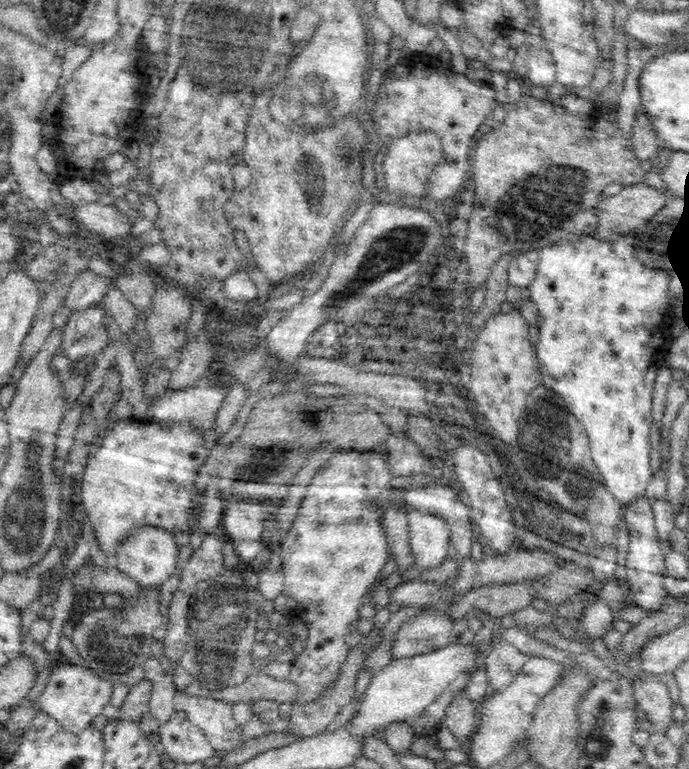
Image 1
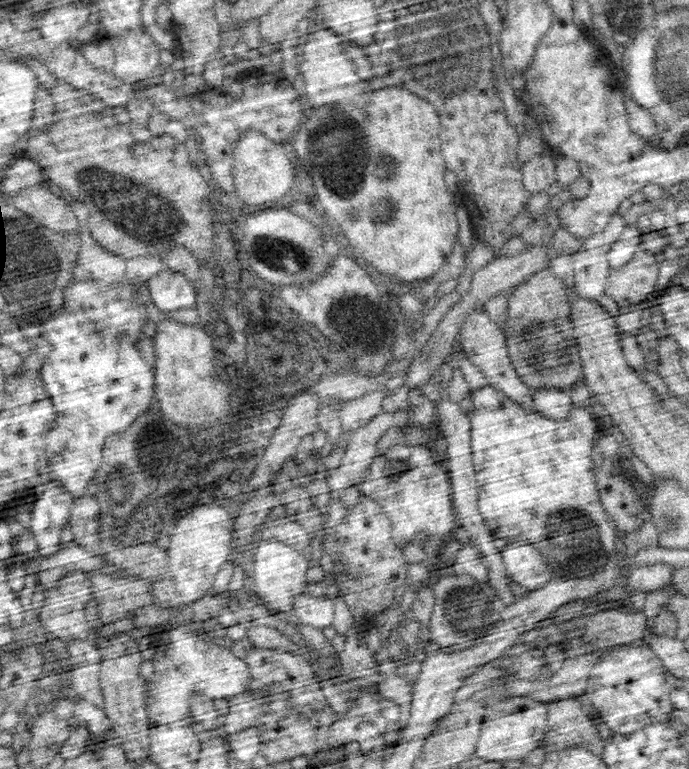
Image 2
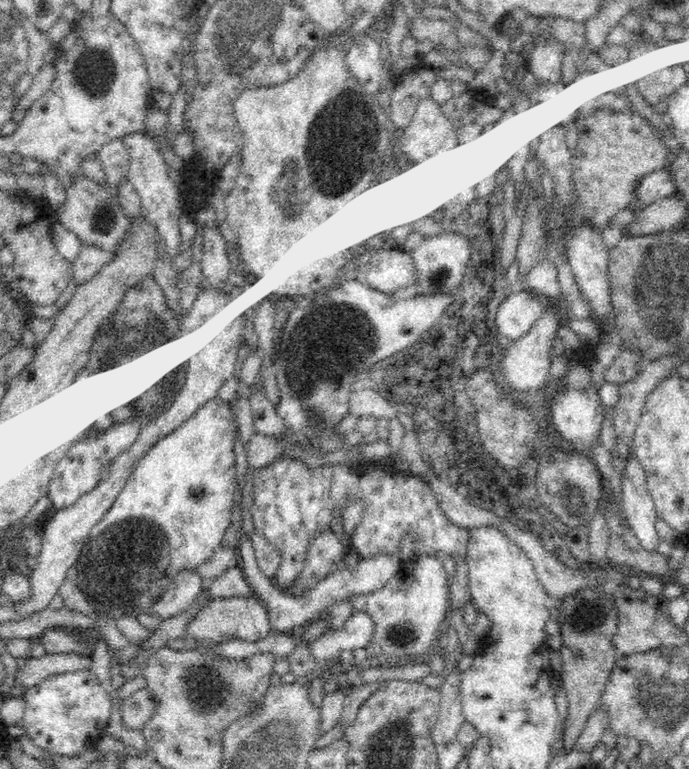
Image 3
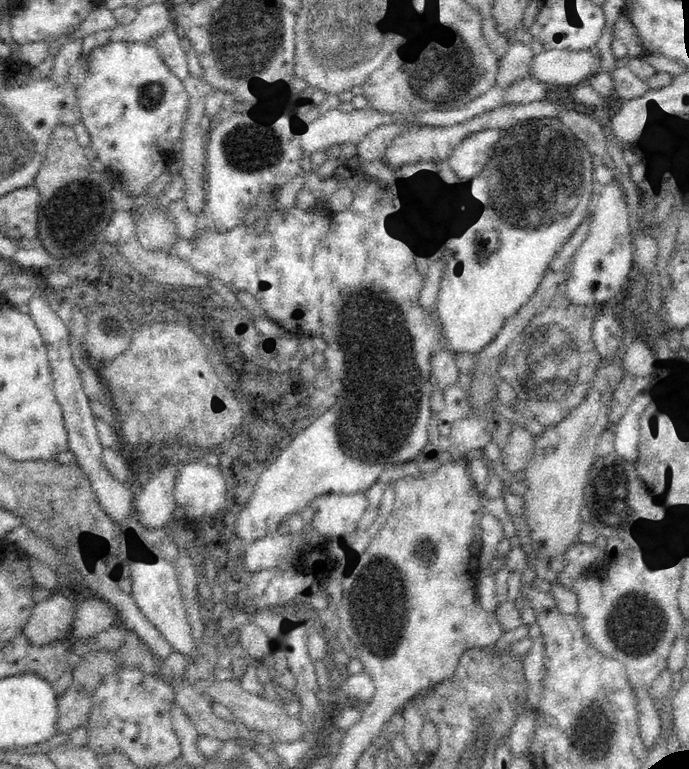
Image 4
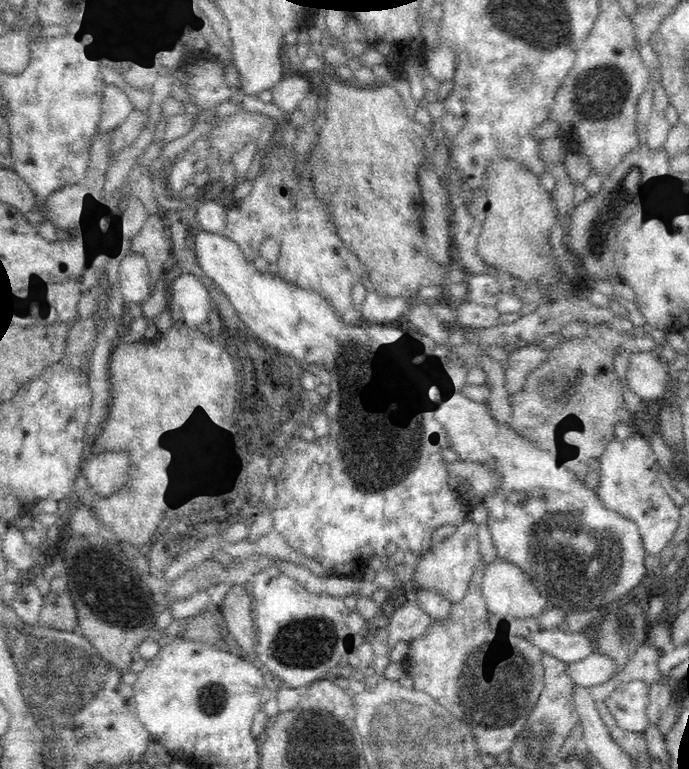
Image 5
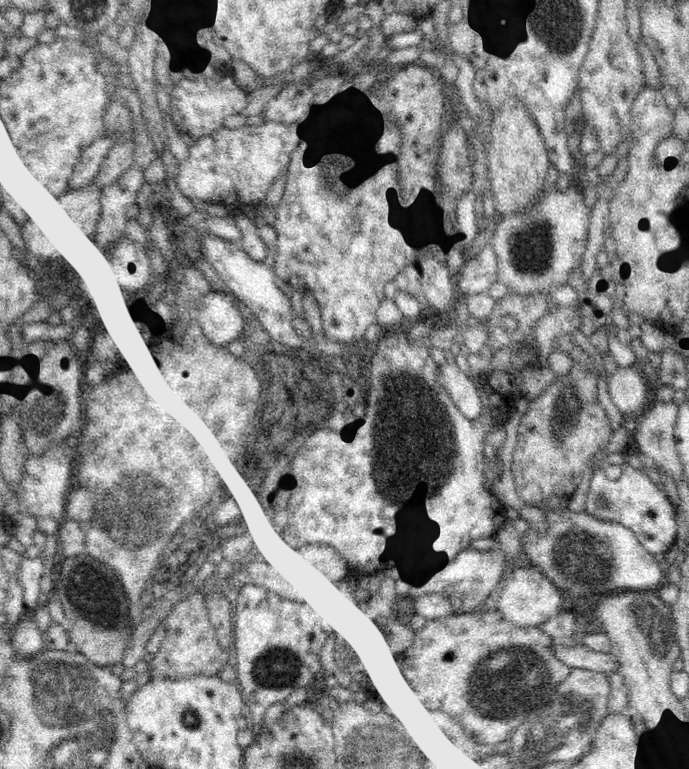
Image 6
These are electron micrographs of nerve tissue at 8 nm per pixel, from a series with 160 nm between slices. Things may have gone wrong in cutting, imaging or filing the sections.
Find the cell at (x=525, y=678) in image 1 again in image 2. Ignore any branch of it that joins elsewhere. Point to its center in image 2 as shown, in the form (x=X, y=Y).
(x=213, y=768)

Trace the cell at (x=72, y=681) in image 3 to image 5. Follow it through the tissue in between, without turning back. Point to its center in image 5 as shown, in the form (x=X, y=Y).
(x=629, y=704)

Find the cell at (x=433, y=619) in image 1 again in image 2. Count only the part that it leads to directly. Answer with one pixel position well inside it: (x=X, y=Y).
(x=306, y=731)

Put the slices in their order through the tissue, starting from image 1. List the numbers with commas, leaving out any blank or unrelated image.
1, 2, 3, 4, 5, 6

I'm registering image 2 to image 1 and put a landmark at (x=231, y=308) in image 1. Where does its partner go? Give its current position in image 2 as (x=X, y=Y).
(x=471, y=296)

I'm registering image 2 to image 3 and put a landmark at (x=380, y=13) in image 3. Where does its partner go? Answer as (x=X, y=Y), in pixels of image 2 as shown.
(x=301, y=25)

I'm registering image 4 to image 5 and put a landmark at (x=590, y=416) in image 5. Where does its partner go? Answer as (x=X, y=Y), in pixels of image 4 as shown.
(x=570, y=315)

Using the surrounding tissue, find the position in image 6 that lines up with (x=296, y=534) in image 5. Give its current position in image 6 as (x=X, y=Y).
(x=309, y=527)

